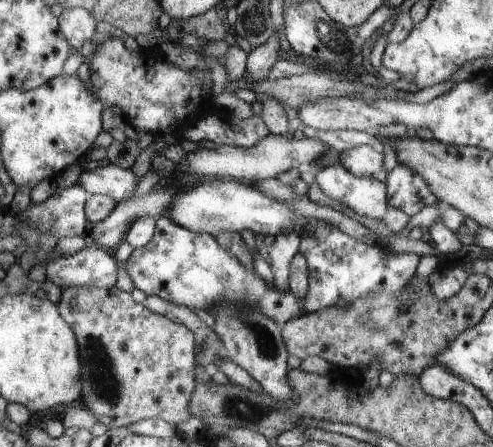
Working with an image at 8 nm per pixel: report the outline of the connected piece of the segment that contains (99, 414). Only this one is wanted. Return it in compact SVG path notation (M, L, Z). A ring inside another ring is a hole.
M115 286L110 289L98 287L60 287L60 293L61 298L57 303L58 311L61 312L62 319L65 319L66 323L70 324L70 329L74 332L78 341L78 349L80 349L78 355L80 355L81 365L82 406L92 411L102 425L106 425L108 430L114 430L134 425L134 423L144 419L161 419L166 423L177 426L192 417L189 404L194 387L196 387L196 383L194 383L194 357L196 357L197 351L194 351L194 347L197 346L197 343L194 341L194 332L190 331L190 328L184 327L184 325L179 323L174 323L174 320L168 319L164 315L158 315L150 311L150 308L136 303L131 293L126 293Z

